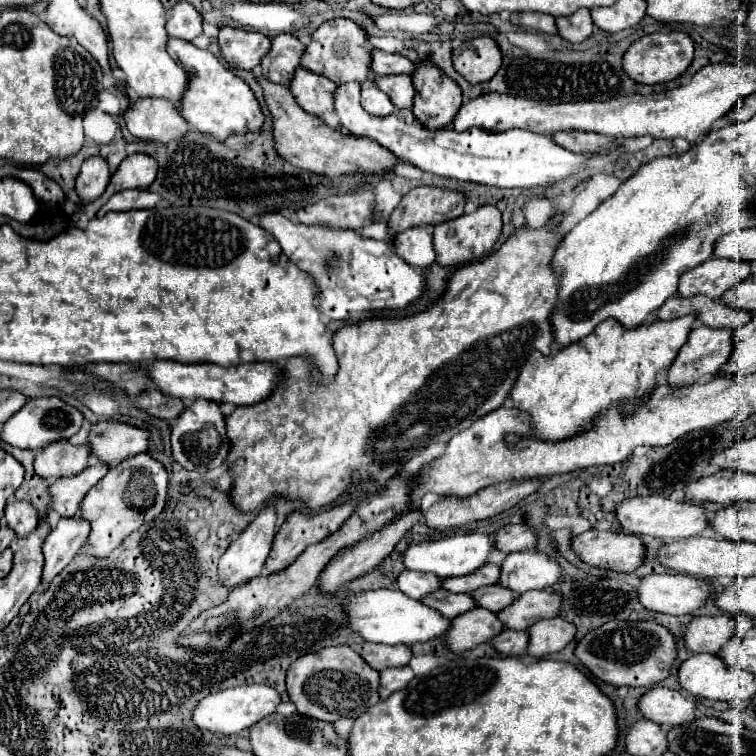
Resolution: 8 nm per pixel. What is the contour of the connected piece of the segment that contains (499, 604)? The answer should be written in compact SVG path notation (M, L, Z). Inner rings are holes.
M492 584L492 586L482 586L480 590L474 590L472 598L474 598L476 606L480 606L480 608L486 608L486 610L492 610L492 612L500 612L504 606L512 604L514 592Z

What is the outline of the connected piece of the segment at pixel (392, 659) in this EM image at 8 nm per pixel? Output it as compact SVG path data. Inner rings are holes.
M366 642L360 650L360 656L370 668L380 672L390 666L406 666L412 658L412 652L408 646L378 646Z

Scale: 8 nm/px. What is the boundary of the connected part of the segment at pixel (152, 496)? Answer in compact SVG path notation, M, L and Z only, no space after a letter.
M148 452L136 454L116 468L112 468L84 498L80 504L80 514L92 524L88 542L84 550L88 554L96 554L100 558L108 556L126 536L138 530L144 522L156 518L166 504L168 490L168 472L160 460L150 456Z

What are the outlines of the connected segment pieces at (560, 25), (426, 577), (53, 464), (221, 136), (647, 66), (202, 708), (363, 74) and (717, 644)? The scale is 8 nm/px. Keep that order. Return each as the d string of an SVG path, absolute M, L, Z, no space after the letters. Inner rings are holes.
M580 8L580 10L576 10L576 14L556 18L556 28L558 28L558 36L562 36L568 42L586 40L594 28L592 18L590 18L590 10Z
M404 570L396 578L396 586L400 592L404 592L410 598L422 598L434 590L440 588L440 578L436 574L424 574L424 572L410 572Z
M68 440L52 442L44 448L42 454L34 460L36 474L44 478L62 478L80 474L88 466L90 446L88 444L70 444Z
M170 38L168 54L188 70L188 86L184 90L184 96L180 98L180 114L192 128L196 128L198 132L208 132L220 142L224 142L234 132L246 134L258 132L262 128L264 114L258 106L258 100L254 98L254 92L212 52L200 50L186 40Z
M654 32L636 40L624 54L624 70L642 84L662 84L680 76L694 58L694 42L684 32Z
M252 684L252 686L232 686L226 688L222 692L210 694L206 698L202 698L194 712L192 712L192 722L200 728L200 730L208 730L212 734L222 734L222 736L230 736L230 734L238 734L244 728L250 728L252 724L256 724L260 718L266 718L268 714L272 714L276 710L276 706L280 704L280 696L274 688L266 686L266 684Z
M336 18L330 22L324 22L318 30L312 34L312 42L306 46L306 52L302 54L300 66L322 74L330 78L336 84L344 84L350 80L364 82L368 78L368 54L372 52L372 46L366 44L366 32L352 20Z
M696 616L686 624L684 646L690 652L720 652L724 642L732 636L744 634L752 628L748 616L740 616L740 624L730 616Z

